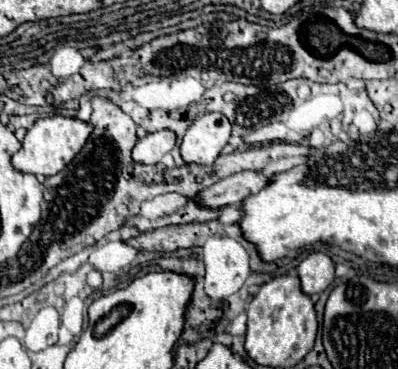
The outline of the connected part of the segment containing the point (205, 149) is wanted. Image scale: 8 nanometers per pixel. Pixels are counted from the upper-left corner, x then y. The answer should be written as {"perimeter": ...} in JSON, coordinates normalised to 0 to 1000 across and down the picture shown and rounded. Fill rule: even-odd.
{"perimeter":[[[533,304],[487,325],[467,352],[452,417],[467,444],[533,444],[578,374],[578,331],[563,309]]]}

